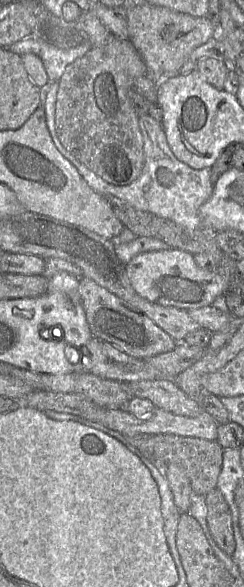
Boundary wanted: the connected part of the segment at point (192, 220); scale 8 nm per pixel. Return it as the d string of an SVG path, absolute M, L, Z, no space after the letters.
M59 82L52 83L45 100L46 124L50 136L53 136L57 150L76 167L82 178L94 191L107 198L119 198L136 209L171 220L183 227L189 229L202 228L199 208L210 198L214 188L211 168L196 170L178 160L169 147L161 123L150 116L150 114L146 114L139 117L145 156L145 165L141 175L131 184L125 186L118 186L106 182L81 163L61 144L55 129L55 110L58 88Z

